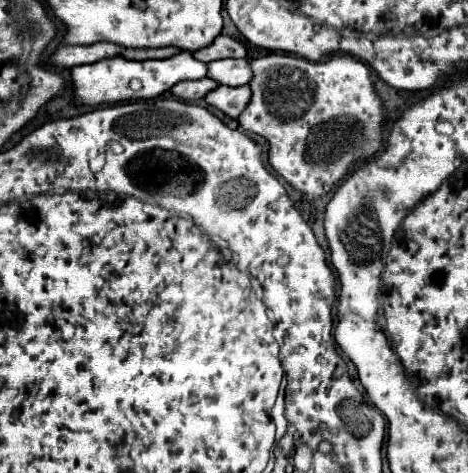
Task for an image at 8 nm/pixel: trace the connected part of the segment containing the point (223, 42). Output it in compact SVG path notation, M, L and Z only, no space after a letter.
M219 35L219 37L215 37L215 41L209 47L193 51L193 57L203 63L209 63L215 59L227 59L227 57L239 59L245 55L247 55L247 49L239 41L235 41L233 37L227 37L227 35Z

